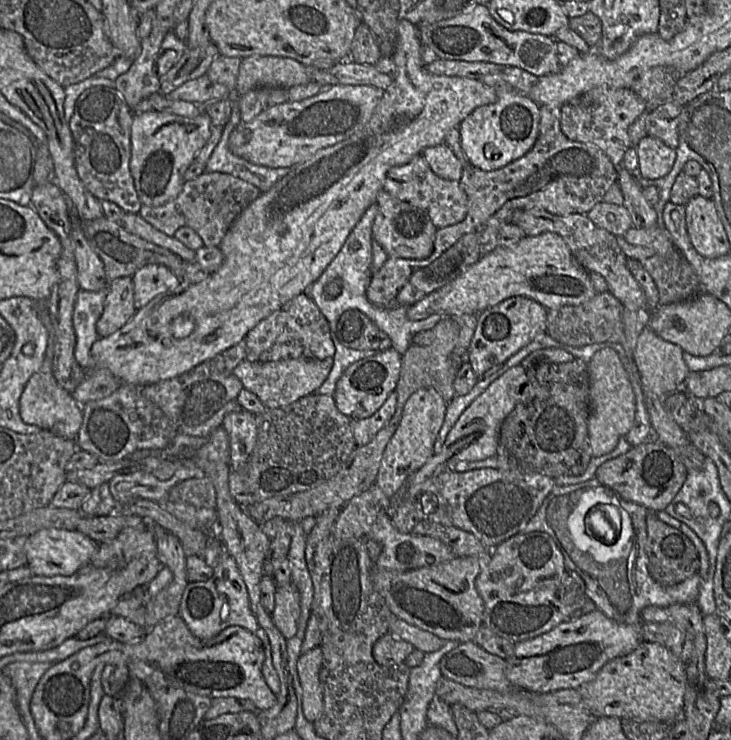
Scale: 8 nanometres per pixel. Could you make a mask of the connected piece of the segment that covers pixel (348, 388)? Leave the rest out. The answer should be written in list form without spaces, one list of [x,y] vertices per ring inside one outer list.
[[[391,347],[351,364],[338,380],[333,394],[338,410],[351,419],[373,415],[396,388],[400,376],[401,358],[402,355]]]

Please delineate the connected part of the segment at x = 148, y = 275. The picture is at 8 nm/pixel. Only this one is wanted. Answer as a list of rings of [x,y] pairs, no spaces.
[[[147,264],[132,275],[134,305],[140,309],[156,296],[178,292],[183,283],[163,264]]]

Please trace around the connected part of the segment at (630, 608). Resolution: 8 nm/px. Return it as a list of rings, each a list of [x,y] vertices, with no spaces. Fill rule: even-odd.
[[[593,478],[574,485],[556,485],[544,499],[535,516],[518,534],[531,532],[545,532],[548,534],[563,554],[566,569],[576,572],[584,580],[585,595],[595,603],[596,608],[618,623],[638,625],[642,623],[641,611],[647,606],[667,607],[673,604],[696,603],[701,582],[698,573],[673,586],[663,586],[652,578],[648,571],[645,551],[647,541],[646,516],[648,512],[642,505],[620,498],[615,492]],[[603,504],[616,506],[621,515],[621,529],[617,540],[613,544],[604,544],[594,536],[589,536],[586,532],[586,515],[594,506]]]

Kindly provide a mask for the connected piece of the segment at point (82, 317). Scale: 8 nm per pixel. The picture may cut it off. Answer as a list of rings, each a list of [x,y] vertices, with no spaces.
[[[80,289],[73,308],[72,324],[76,336],[74,355],[79,365],[87,372],[94,370],[91,357],[92,345],[100,338],[96,323],[104,309],[107,289],[86,291]]]

